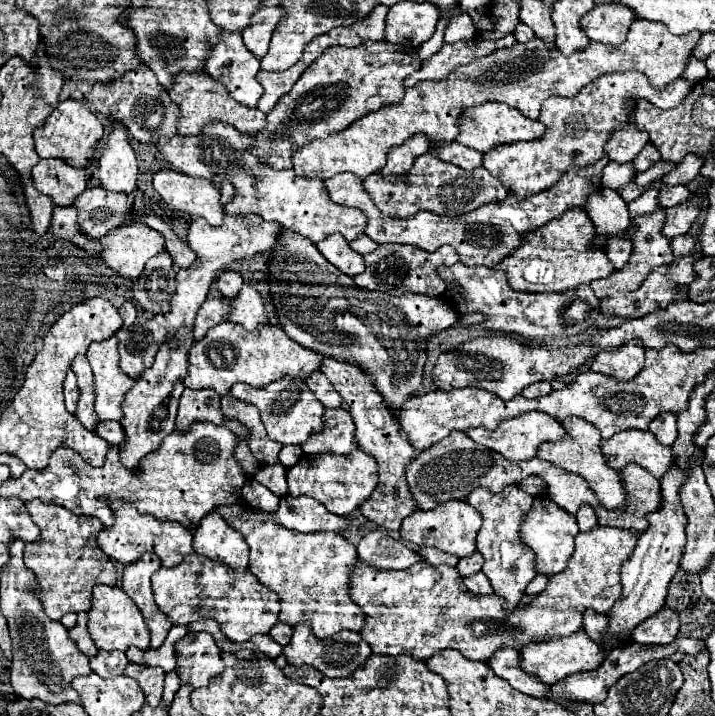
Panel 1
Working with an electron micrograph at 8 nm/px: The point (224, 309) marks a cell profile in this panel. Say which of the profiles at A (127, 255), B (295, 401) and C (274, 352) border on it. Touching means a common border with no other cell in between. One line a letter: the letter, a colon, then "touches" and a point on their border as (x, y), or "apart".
A: apart
B: apart
C: touches (210, 328)

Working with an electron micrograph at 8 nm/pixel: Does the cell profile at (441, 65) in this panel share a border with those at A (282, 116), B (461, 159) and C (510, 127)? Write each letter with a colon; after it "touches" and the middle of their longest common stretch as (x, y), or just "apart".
A: touches (411, 74)
B: apart
C: apart

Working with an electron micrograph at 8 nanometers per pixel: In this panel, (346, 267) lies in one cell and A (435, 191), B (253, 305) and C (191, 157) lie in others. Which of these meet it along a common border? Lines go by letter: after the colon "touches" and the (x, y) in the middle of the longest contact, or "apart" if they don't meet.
A: apart
B: apart
C: touches (331, 234)

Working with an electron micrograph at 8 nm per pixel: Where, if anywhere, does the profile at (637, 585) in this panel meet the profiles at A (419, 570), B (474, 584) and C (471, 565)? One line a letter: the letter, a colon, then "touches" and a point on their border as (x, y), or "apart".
A: touches (620, 573)
B: apart
C: apart

